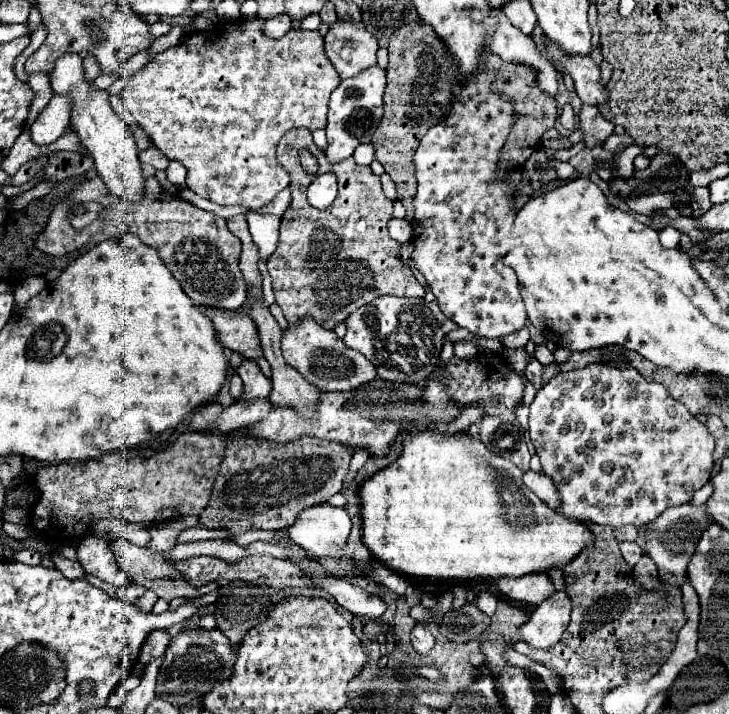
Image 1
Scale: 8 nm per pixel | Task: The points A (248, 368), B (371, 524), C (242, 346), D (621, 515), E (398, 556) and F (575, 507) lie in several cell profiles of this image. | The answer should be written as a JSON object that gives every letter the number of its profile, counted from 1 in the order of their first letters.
{"A":1,"B":2,"C":3,"D":4,"E":2,"F":4}

